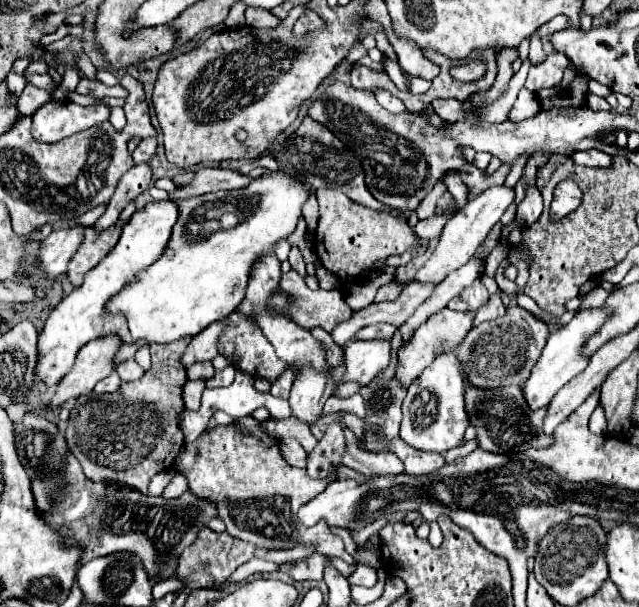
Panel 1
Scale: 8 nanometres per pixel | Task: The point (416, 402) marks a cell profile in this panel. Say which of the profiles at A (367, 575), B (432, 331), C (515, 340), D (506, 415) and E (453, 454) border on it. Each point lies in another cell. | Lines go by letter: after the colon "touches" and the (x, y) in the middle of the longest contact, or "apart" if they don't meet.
A: apart
B: touches (429, 363)
C: touches (460, 364)
D: touches (464, 403)
E: touches (452, 448)

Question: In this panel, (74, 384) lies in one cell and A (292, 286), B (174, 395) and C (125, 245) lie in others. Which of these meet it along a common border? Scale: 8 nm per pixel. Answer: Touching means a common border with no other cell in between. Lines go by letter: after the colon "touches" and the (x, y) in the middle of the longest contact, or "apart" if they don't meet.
A: apart
B: touches (81, 394)
C: touches (83, 346)

